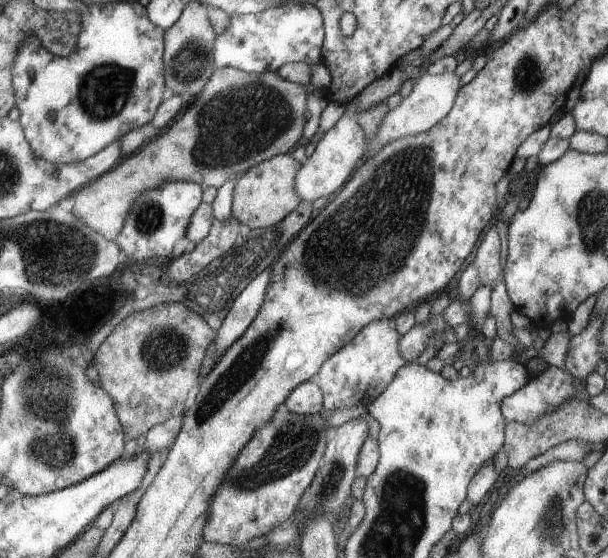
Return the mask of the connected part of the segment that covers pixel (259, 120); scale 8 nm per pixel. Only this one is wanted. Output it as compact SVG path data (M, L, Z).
M215 67L212 72L208 83L204 86L202 93L198 98L195 98L187 103L187 106L167 128L159 133L155 138L146 140L139 150L136 150L130 157L127 157L122 163L117 164L112 170L105 173L100 178L90 182L88 186L81 187L71 198L75 201L72 211L77 215L77 218L82 220L88 227L93 227L94 231L98 231L100 235L105 235L106 239L115 239L117 234L120 234L125 227L125 220L128 218L130 208L133 203L137 201L147 190L158 187L162 181L166 180L182 180L192 181L201 184L202 187L216 187L219 188L223 183L226 183L230 178L237 179L246 175L246 171L262 161L273 158L278 154L286 154L294 145L296 141L302 137L302 127L304 127L304 117L306 117L306 97L308 93L304 91L303 85L296 85L296 83L287 80L285 77L278 75L278 72L265 71L264 73L257 74L254 72L246 72L235 67Z

